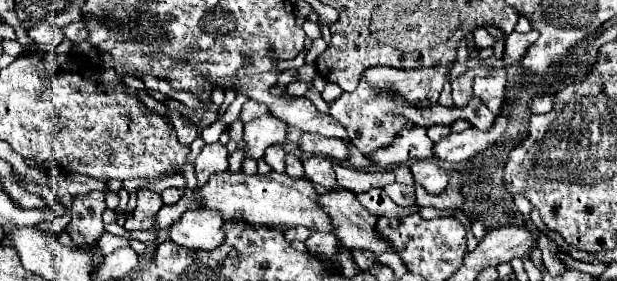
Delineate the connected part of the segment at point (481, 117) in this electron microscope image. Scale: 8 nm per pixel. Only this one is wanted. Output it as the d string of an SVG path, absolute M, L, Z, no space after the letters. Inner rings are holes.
M472 96L472 100L468 102L468 106L464 106L460 110L462 118L468 118L472 122L472 126L480 128L480 130L488 130L488 126L494 122L494 114L484 106L484 102L476 96Z

